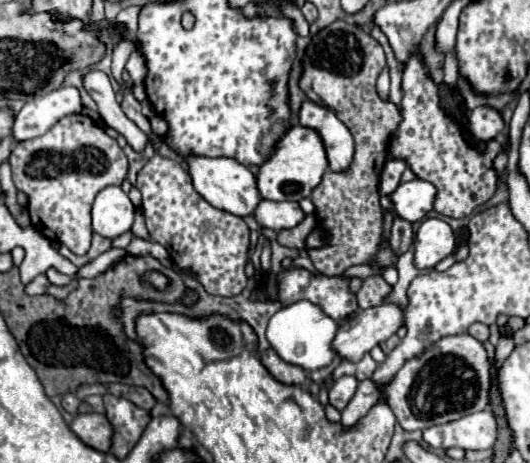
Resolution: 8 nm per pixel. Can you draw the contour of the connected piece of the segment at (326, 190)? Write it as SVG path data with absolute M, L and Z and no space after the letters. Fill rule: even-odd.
M335 21L331 27L321 29L311 39L307 53L303 57L305 73L299 81L301 89L305 91L305 95L313 103L331 109L347 125L347 129L353 133L353 139L355 139L355 157L353 157L351 167L341 173L327 171L323 175L321 185L311 195L311 201L313 201L317 217L319 217L317 223L319 223L319 227L327 229L329 241L321 249L311 249L307 253L313 261L315 269L323 275L339 275L345 269L349 269L351 265L369 265L369 267L385 269L385 267L395 267L395 263L397 263L397 255L391 251L389 243L383 239L383 209L379 205L379 199L381 199L379 197L379 175L385 165L389 135L401 123L401 113L393 103L383 101L377 95L375 83L377 83L377 77L383 71L383 67L385 67L383 47L365 29L351 25L347 21Z

